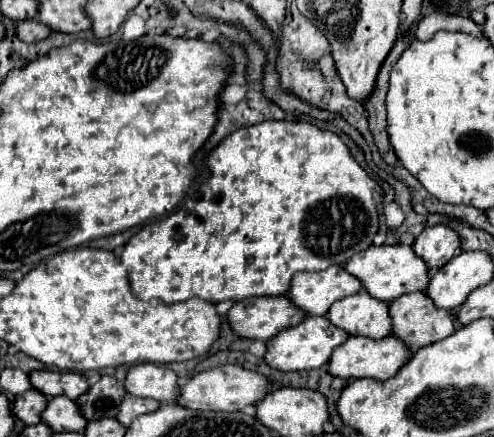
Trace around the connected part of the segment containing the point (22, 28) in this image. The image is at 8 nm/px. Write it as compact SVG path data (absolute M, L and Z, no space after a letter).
M28 19L28 21L20 21L18 23L18 37L26 43L34 43L40 39L46 39L52 33L52 29L48 29L48 25L36 21L36 19Z

